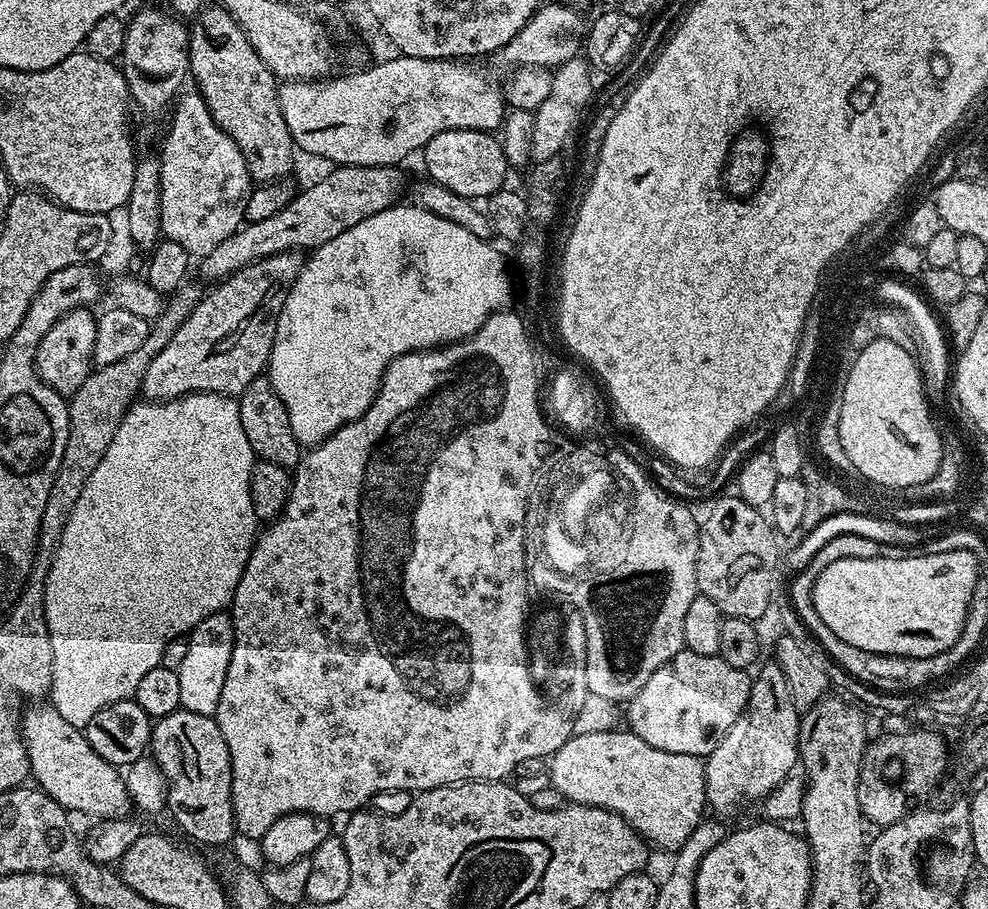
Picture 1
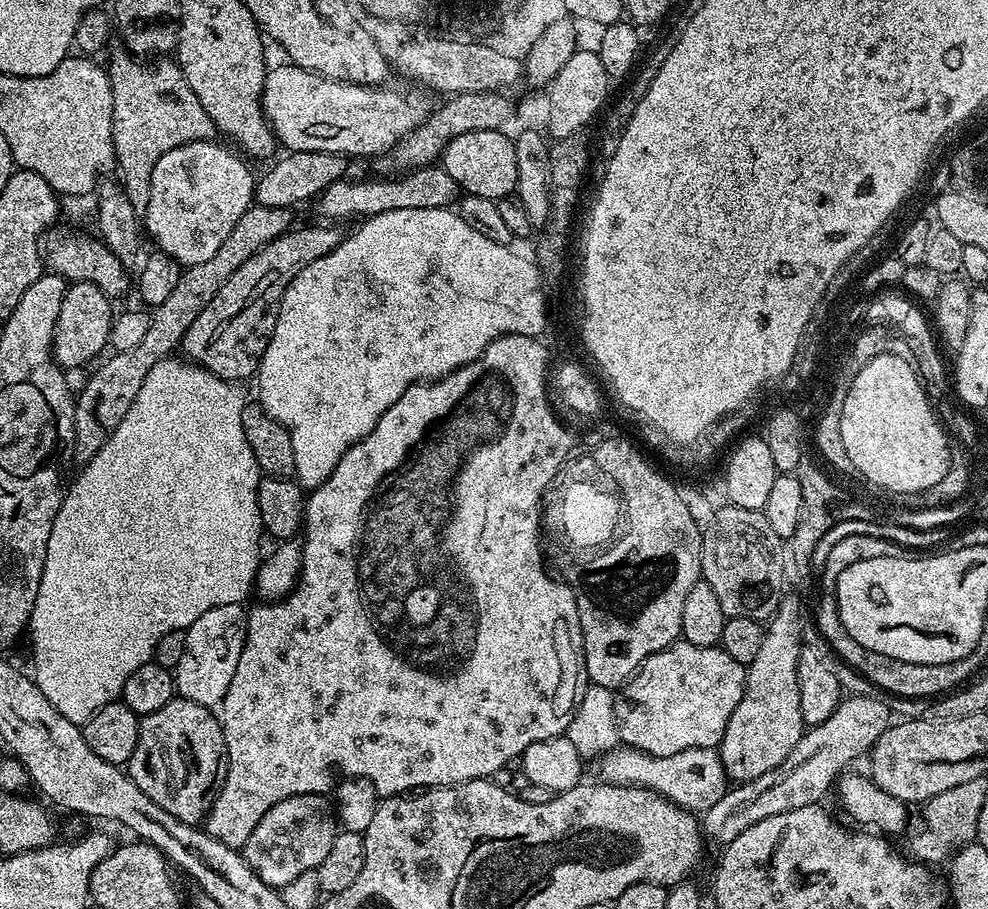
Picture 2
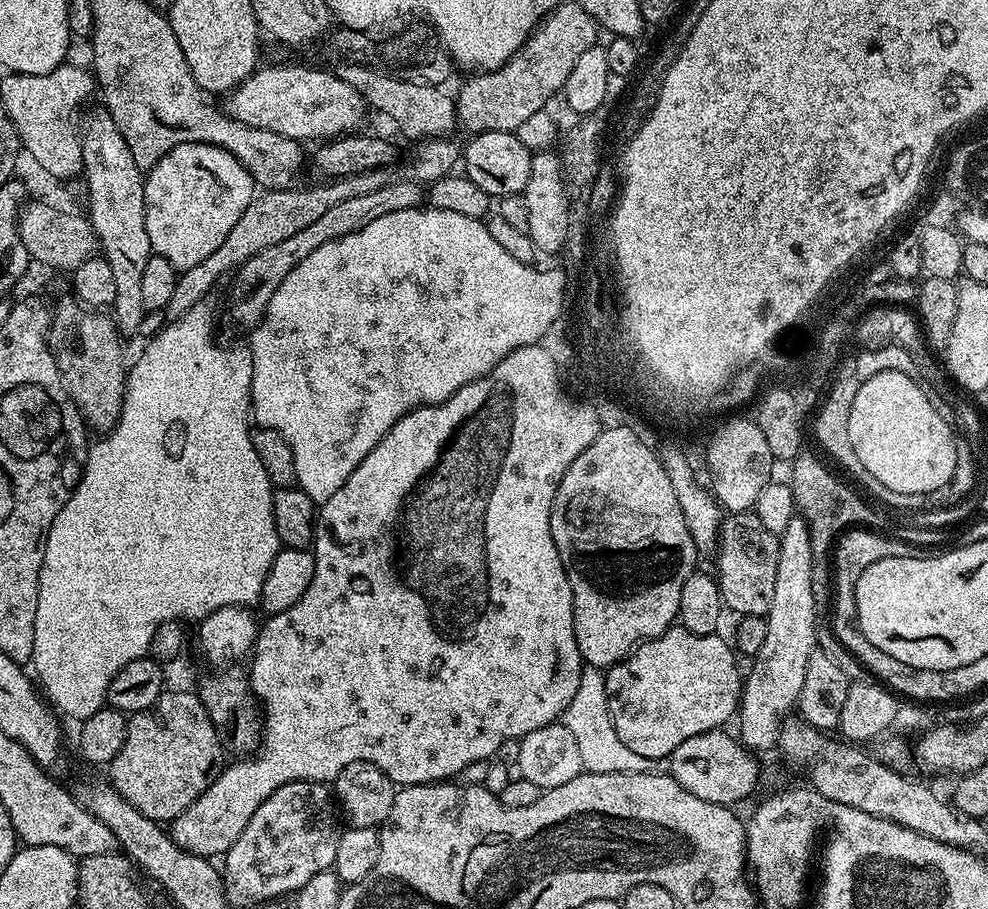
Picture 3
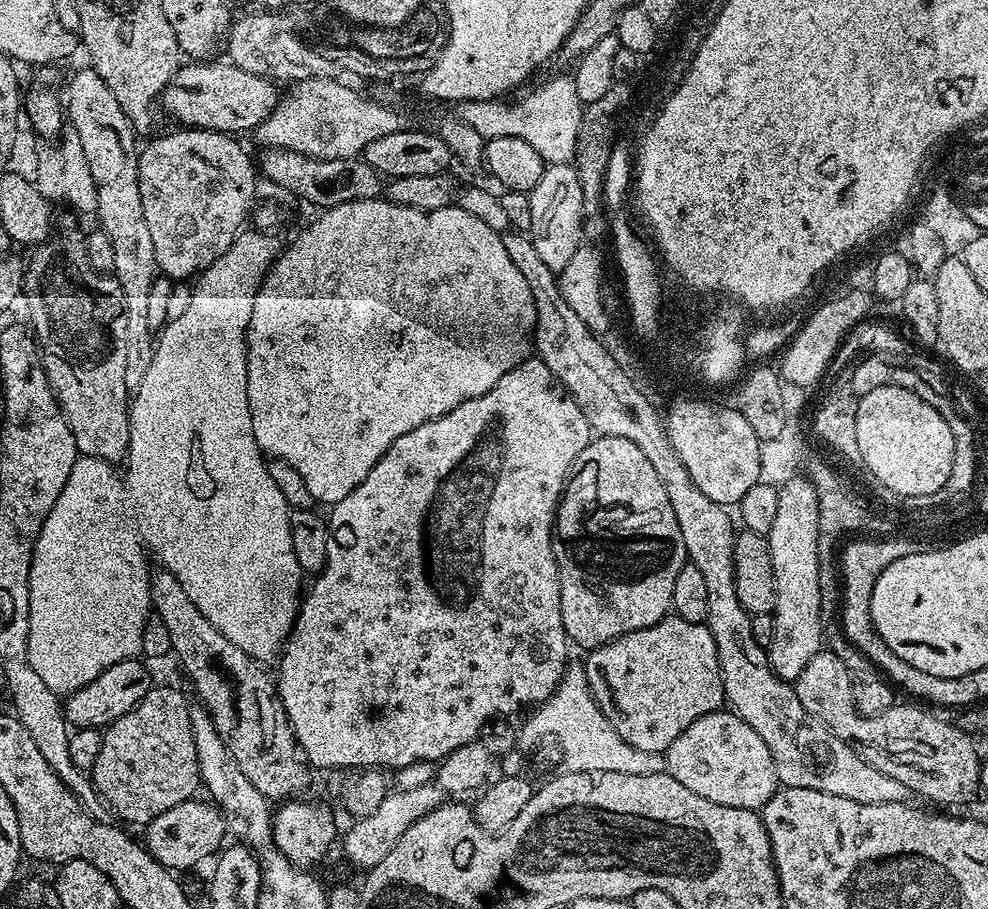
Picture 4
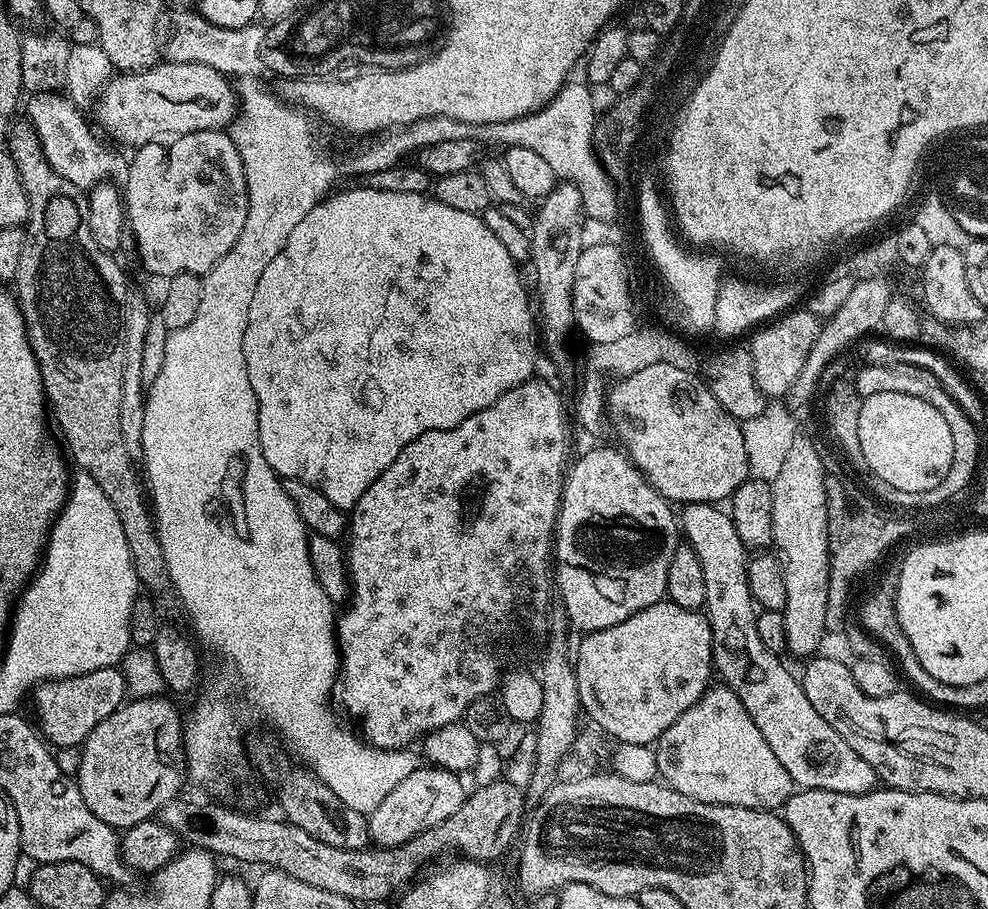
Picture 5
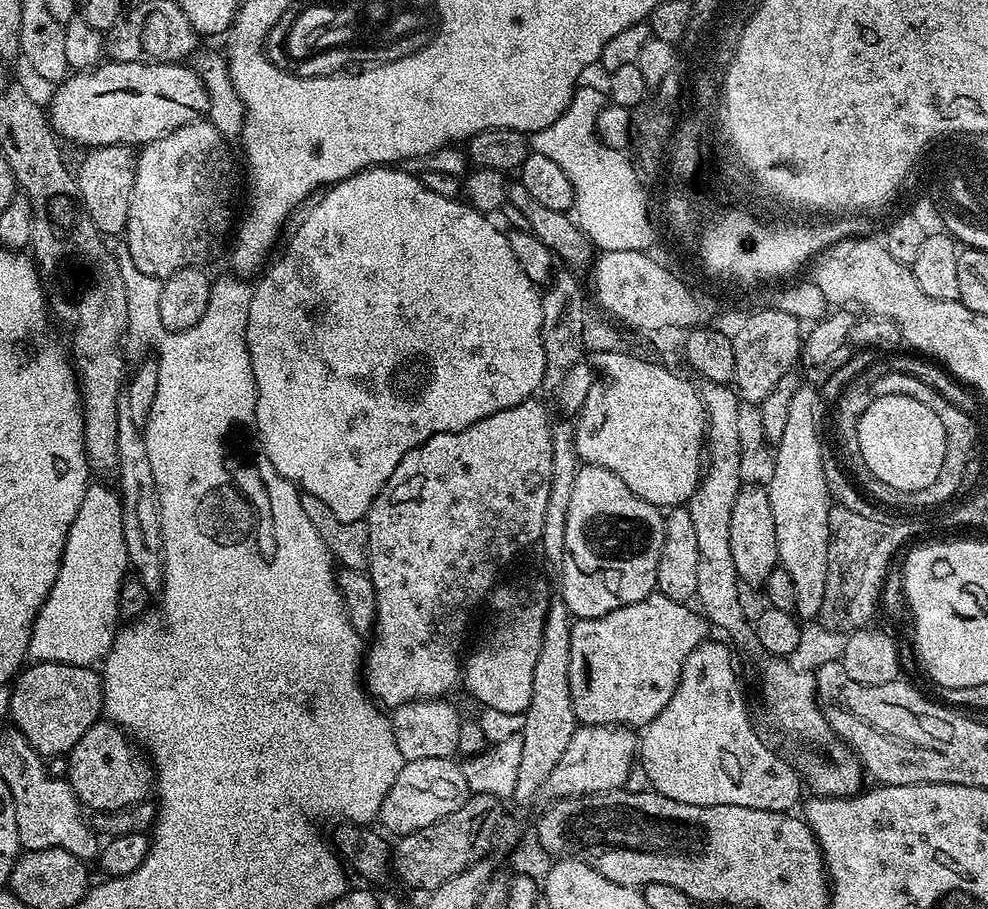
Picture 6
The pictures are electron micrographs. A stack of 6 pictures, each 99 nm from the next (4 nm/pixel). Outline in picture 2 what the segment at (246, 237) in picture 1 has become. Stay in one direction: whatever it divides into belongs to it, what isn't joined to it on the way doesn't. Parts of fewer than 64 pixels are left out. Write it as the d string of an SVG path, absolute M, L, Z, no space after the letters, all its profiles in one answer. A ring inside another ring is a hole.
M442 166L415 168L403 176L391 178L371 178L372 180L356 180L348 184L347 179L339 180L321 192L318 197L320 212L325 221L344 222L355 216L367 218L377 216L390 210L426 210L427 208L452 208L458 200L458 189L454 178L446 174Z

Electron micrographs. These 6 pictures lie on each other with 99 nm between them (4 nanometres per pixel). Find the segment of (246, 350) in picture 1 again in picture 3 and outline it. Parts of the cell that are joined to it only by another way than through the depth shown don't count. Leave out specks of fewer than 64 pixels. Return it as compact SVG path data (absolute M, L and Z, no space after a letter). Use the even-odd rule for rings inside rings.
M397 178L386 186L373 190L370 194L361 194L359 198L350 198L346 202L336 203L329 212L321 214L316 221L310 222L310 226L298 230L298 234L254 254L245 264L239 266L235 273L236 281L232 284L232 293L228 296L229 318L234 323L241 324L245 330L251 329L259 324L264 316L270 298L274 298L274 290L278 290L278 286L282 286L282 278L286 278L286 274L290 274L290 270L294 270L294 266L298 266L298 262L302 262L302 258L314 254L314 250L318 250L318 246L362 230L362 226L370 226L370 222L374 222L374 218L382 218L386 214L394 214L398 210L421 207L425 200L425 185L417 184L415 180Z

